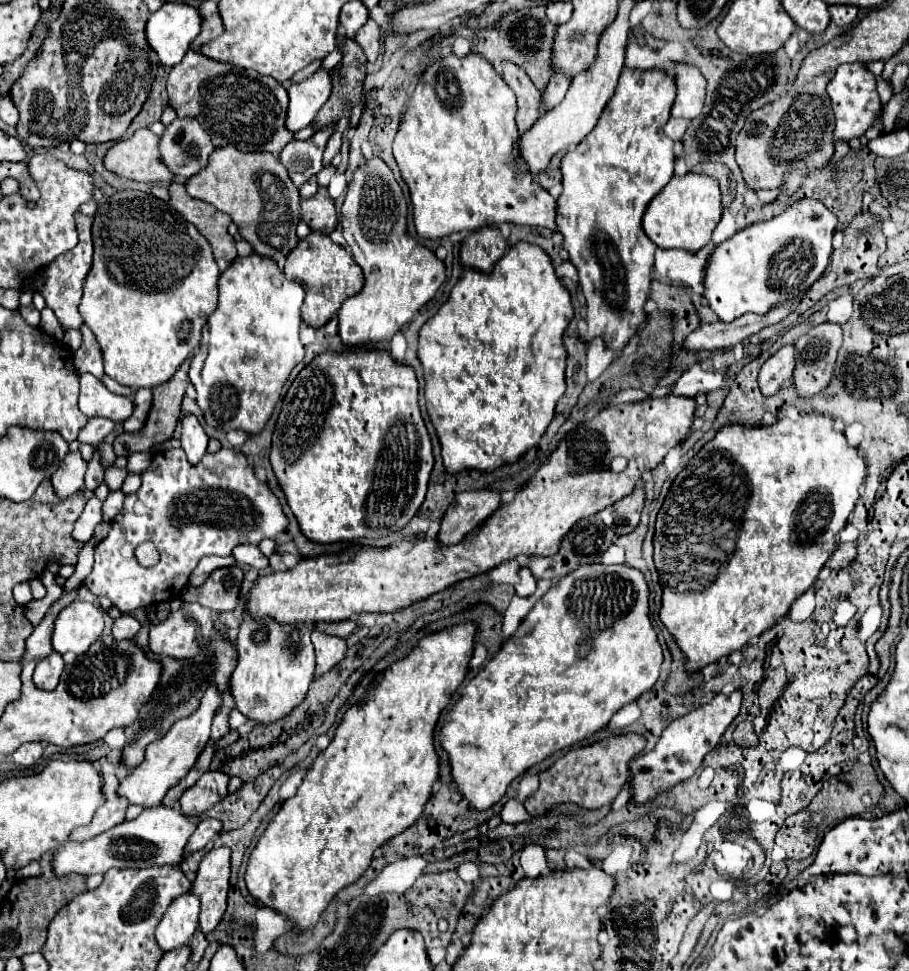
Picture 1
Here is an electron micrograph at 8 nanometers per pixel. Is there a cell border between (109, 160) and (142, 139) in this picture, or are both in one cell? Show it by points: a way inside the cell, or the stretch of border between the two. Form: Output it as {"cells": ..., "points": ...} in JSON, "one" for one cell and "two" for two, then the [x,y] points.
{"cells":"one","points":[[125,147]]}

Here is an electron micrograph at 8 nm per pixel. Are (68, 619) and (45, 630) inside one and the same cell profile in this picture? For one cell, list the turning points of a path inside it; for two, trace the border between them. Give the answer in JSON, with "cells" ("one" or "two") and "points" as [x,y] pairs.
{"cells":"two","points":[[53,652],[52,637],[54,636],[56,619],[62,609],[69,607],[70,603],[78,600]]}

